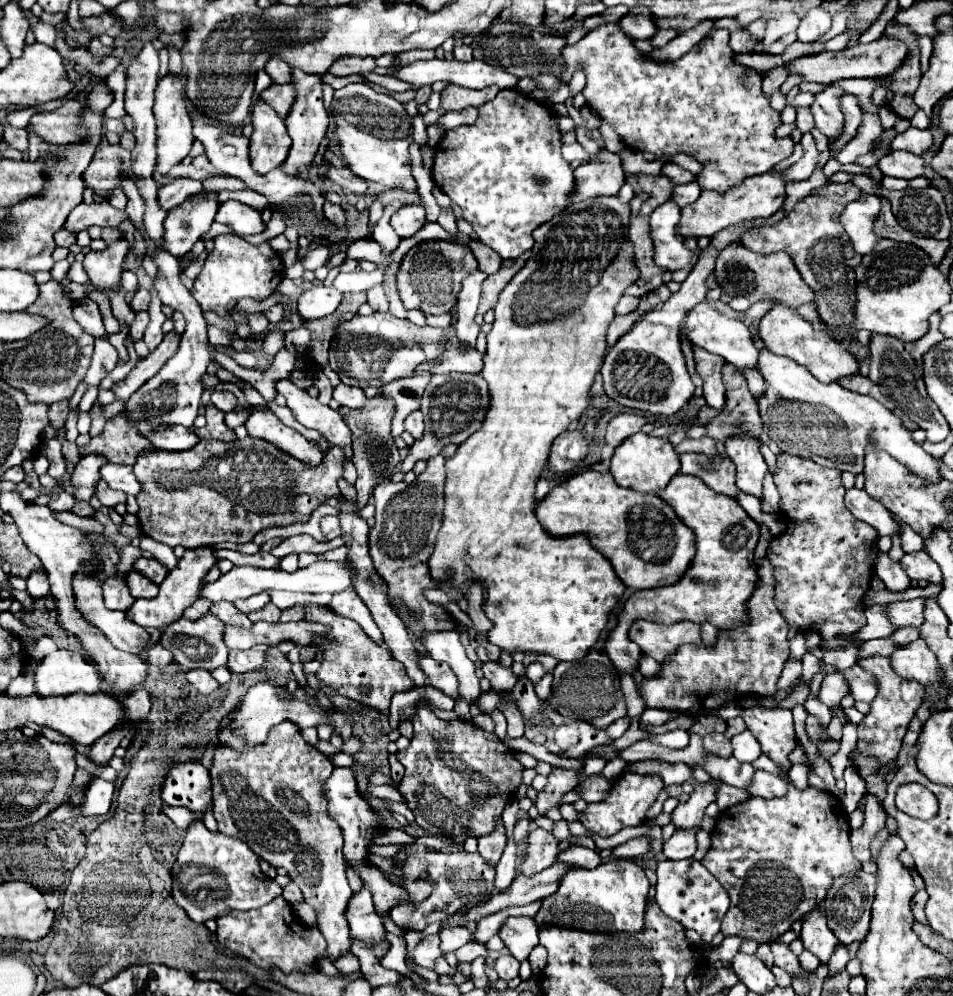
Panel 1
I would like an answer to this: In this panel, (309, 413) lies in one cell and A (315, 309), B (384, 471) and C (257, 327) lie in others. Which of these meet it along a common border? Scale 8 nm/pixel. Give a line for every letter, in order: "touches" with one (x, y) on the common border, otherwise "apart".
A: apart
B: touches (350, 435)
C: apart

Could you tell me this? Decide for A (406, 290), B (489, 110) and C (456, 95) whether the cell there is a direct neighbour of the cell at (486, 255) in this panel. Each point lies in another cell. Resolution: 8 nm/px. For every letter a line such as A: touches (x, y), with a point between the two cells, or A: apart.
A: touches (474, 256)
B: touches (491, 248)
C: apart

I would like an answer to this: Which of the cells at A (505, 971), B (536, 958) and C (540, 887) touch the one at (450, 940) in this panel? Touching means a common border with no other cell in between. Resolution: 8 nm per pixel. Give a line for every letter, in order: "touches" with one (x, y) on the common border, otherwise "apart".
A: apart
B: apart
C: touches (452, 927)

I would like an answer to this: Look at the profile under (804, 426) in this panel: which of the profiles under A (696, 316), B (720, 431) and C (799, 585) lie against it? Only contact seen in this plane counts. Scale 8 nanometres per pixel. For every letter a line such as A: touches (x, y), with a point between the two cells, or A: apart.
A: touches (757, 356)
B: touches (759, 414)
C: touches (812, 460)

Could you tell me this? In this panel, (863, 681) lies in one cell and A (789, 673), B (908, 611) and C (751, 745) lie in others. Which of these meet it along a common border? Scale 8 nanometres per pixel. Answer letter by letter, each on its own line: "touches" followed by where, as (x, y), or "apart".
A: apart
B: apart
C: apart

